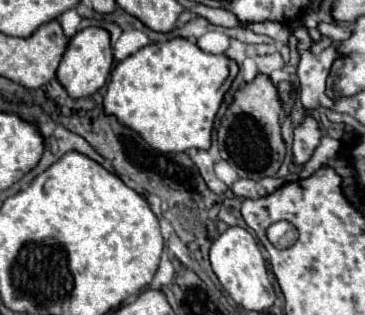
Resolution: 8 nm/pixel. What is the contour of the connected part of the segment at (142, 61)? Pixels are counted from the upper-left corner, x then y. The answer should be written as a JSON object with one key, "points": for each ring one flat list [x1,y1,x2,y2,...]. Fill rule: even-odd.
{"points":[[177,37,163,43,151,43,115,65,107,95,103,99,103,107,107,113,113,113,123,125,137,131,157,151,181,153,191,147,209,149,215,115,238,72,237,63,227,55,205,53,199,49,197,43,189,39]]}

